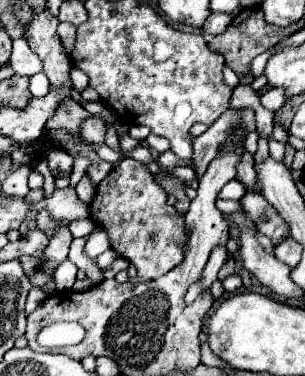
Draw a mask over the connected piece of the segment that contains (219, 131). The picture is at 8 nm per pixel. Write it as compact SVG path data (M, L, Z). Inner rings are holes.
M235 109L225 111L203 135L193 139L193 155L191 155L191 167L197 177L201 177L215 157L215 151L219 149L219 143L225 141L227 131L235 125L235 115L239 115Z

